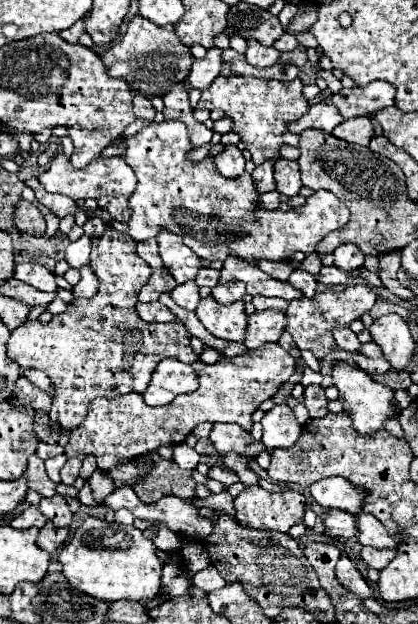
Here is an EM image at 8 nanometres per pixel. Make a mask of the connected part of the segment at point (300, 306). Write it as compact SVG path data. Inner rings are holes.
M359 283L359 285L353 285L353 287L345 287L345 289L319 291L311 299L301 297L301 299L289 303L287 331L291 333L295 345L301 351L309 349L315 357L323 357L323 355L335 351L335 347L337 347L337 343L333 339L333 327L349 325L351 321L359 319L365 311L369 311L375 305L375 299L377 299L377 295L367 283Z

